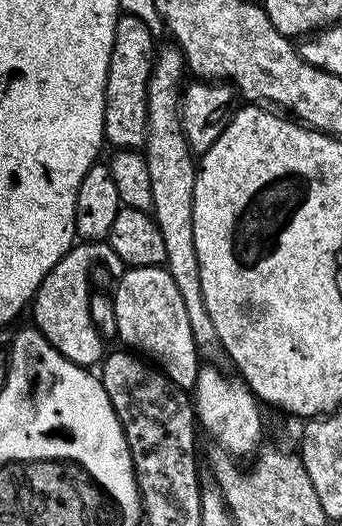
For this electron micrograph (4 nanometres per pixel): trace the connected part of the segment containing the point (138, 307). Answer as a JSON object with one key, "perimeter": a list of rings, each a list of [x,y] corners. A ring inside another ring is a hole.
{"perimeter":[[[164,266],[130,267],[124,272],[118,276],[111,295],[118,340],[122,340],[126,348],[138,351],[147,358],[175,385],[186,391],[192,390],[201,358],[177,283]]]}

